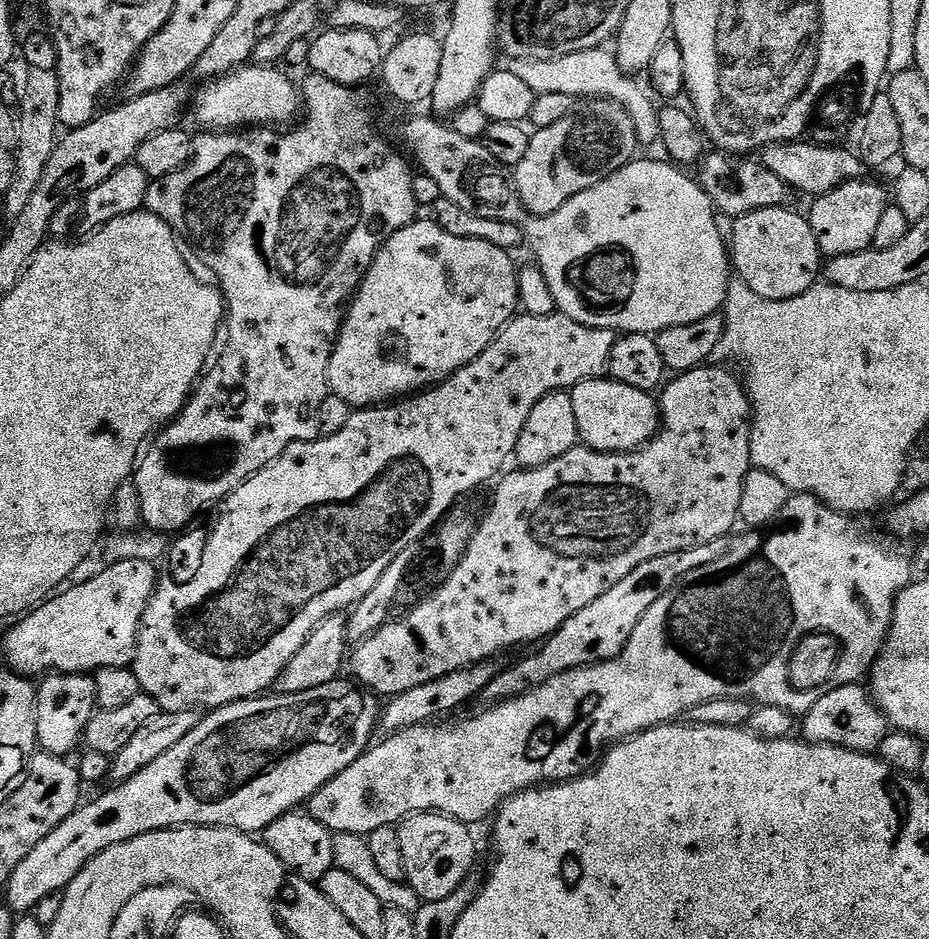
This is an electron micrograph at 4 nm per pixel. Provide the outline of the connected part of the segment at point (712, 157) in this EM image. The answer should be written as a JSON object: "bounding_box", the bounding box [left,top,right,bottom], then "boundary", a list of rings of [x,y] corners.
{"bounding_box":[698,150,793,218],"boundary":[[[712,150],[700,161],[698,171],[698,183],[712,199],[712,207],[721,217],[735,218],[750,214],[754,210],[782,208],[793,203],[793,189],[786,182],[782,182],[778,174],[770,174],[770,170],[766,170],[766,166],[759,159]]]}

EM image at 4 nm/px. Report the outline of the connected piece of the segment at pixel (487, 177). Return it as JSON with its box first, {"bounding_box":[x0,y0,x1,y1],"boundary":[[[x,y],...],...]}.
{"bounding_box":[404,116,526,225],"boundary":[[[416,116],[405,122],[404,144],[412,151],[411,159],[420,163],[419,171],[438,182],[441,197],[458,202],[462,210],[470,210],[478,218],[523,225],[526,213],[513,173],[505,165],[495,163],[481,141],[462,138],[447,123],[428,116]]]}

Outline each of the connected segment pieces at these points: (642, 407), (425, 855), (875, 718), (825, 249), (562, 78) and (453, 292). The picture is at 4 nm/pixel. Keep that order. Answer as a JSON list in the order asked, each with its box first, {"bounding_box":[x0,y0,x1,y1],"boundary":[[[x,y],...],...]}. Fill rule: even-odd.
[{"bounding_box":[571,378,660,452],"boundary":[[[611,378],[584,380],[571,389],[571,393],[580,440],[596,452],[635,452],[660,431],[660,406],[653,393],[634,390],[634,386],[626,386]]]},{"bounding_box":[399,812,476,901],"boundary":[[[418,812],[407,817],[399,825],[402,842],[402,858],[406,866],[406,883],[420,895],[421,901],[446,898],[446,894],[454,894],[468,873],[473,871],[476,860],[476,840],[471,836],[469,825],[462,824],[452,816],[442,816],[439,812]]]},{"bounding_box":[802,682,890,754],"boundary":[[[860,682],[825,692],[809,712],[803,713],[802,728],[803,724],[802,736],[809,744],[839,744],[842,748],[869,754],[879,753],[882,738],[890,731],[884,711],[872,699],[871,691]]]},{"bounding_box":[807,178,890,258],"boundary":[[[869,178],[858,180],[848,180],[842,186],[830,190],[825,196],[815,197],[811,201],[812,212],[807,213],[810,226],[814,230],[814,238],[818,238],[821,257],[831,258],[842,254],[858,254],[866,252],[872,247],[874,233],[878,226],[878,221],[882,218],[882,210],[886,210],[890,203],[890,196],[884,193],[884,188],[880,184],[875,184]]]},{"bounding_box":[510,47,660,145],"boundary":[[[607,47],[591,48],[574,54],[559,56],[553,60],[531,60],[522,58],[512,60],[510,70],[530,86],[537,94],[570,94],[577,98],[607,98],[618,103],[632,115],[638,129],[638,140],[641,145],[655,145],[660,138],[658,130],[658,104],[655,99],[640,93],[638,79],[624,72],[616,61],[615,51]]]},{"bounding_box":[328,219,518,410],"boundary":[[[417,219],[395,232],[373,258],[364,281],[360,283],[355,296],[352,297],[350,307],[340,325],[340,334],[336,338],[332,357],[328,363],[328,387],[331,395],[342,398],[356,410],[384,406],[397,398],[407,397],[409,393],[416,394],[429,386],[435,386],[440,381],[453,376],[460,368],[465,368],[467,364],[474,362],[474,358],[478,358],[491,346],[493,340],[504,329],[504,325],[518,312],[518,282],[516,281],[518,264],[508,256],[511,255],[505,249],[490,246],[490,242],[482,242],[474,238],[454,238],[454,234],[446,234],[446,230],[442,230],[442,226],[438,226],[431,219]]]}]

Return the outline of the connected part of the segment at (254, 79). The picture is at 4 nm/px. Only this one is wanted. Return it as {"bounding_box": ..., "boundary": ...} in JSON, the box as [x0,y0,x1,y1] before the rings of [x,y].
{"bounding_box":[195,66,302,130],"boundary":[[[245,66],[229,72],[211,82],[205,83],[200,93],[195,93],[196,116],[208,130],[243,130],[249,126],[288,126],[301,115],[302,96],[292,85],[292,80],[287,76],[287,71],[279,72],[276,66]]]}

